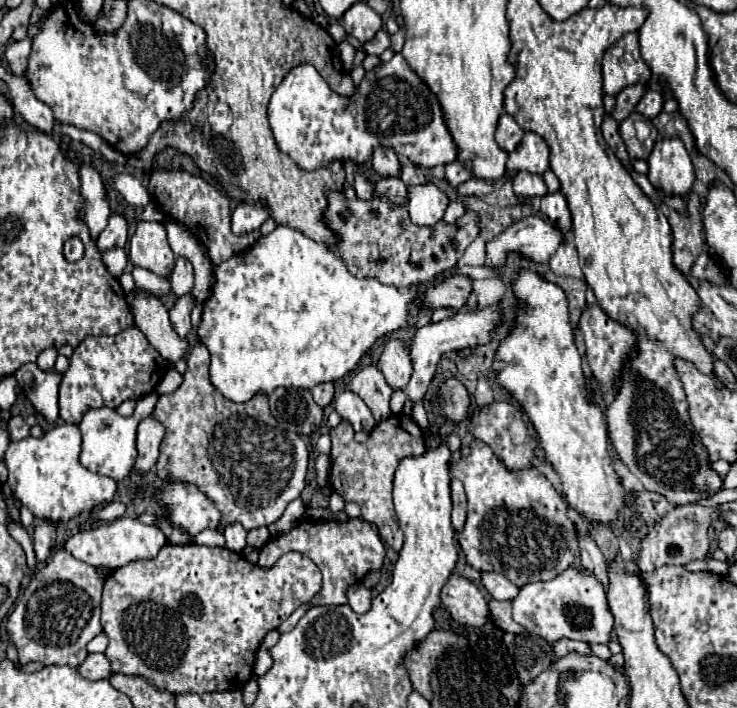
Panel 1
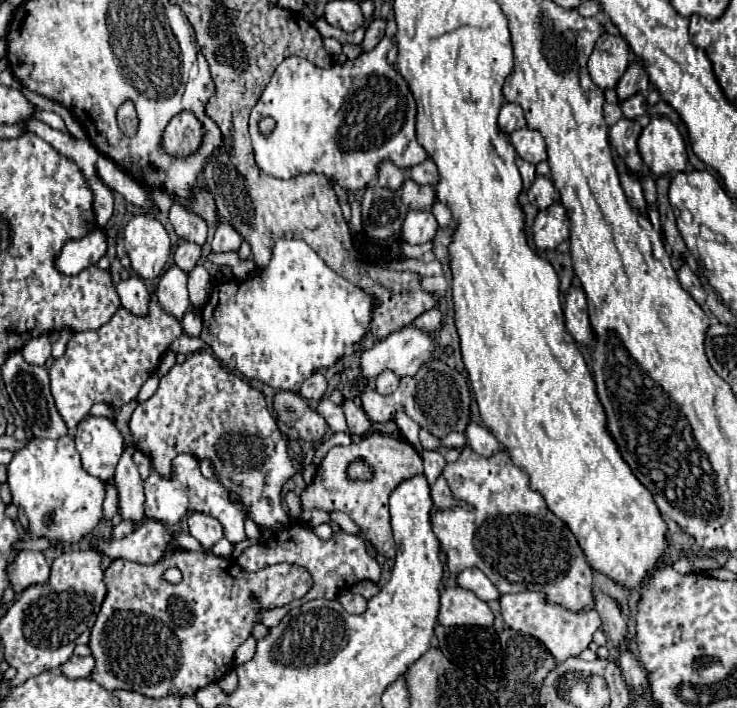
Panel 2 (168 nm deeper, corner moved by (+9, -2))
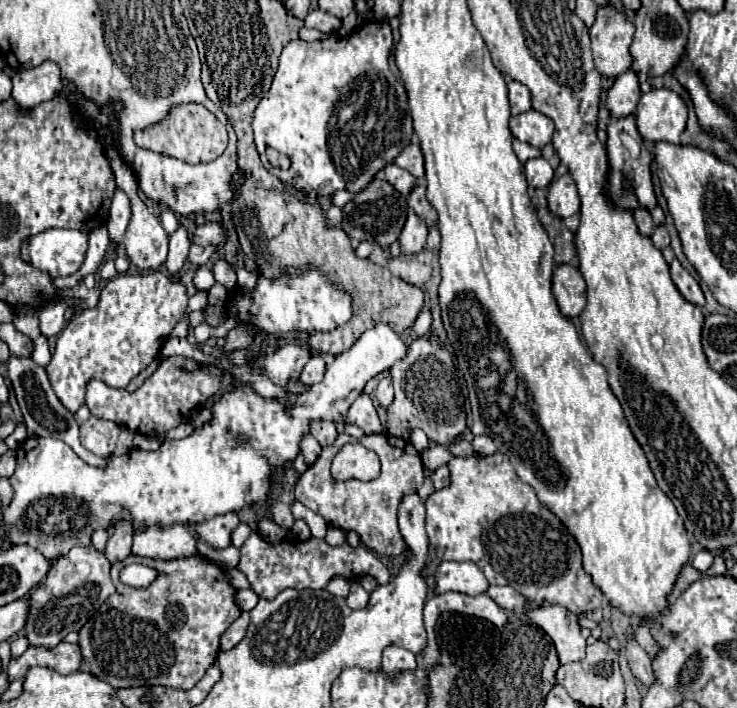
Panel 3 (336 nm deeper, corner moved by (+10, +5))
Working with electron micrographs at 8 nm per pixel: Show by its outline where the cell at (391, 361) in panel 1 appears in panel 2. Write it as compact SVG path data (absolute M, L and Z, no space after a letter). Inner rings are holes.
M383 371L377 379L375 379L375 387L377 387L377 391L381 393L381 395L389 395L389 393L393 393L395 389L397 389L397 385L399 385L399 377L393 373L393 371Z

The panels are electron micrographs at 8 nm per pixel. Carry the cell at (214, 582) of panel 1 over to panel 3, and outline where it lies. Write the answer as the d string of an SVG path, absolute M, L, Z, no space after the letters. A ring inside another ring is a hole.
M130 554L112 566L112 582L116 592L78 632L78 646L84 656L80 668L116 690L156 684L184 690L194 688L212 662L216 662L220 636L240 616L240 608L234 604L236 590L228 582L226 570L196 556L152 560ZM128 564L152 566L158 570L158 578L144 590L124 586L118 576Z

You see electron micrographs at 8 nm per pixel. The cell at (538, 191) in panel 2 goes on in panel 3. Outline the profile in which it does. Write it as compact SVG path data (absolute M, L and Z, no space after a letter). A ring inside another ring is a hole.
M542 156L528 160L524 164L524 172L526 172L528 186L532 186L532 188L546 188L552 182L552 174L554 174L550 162L544 160Z

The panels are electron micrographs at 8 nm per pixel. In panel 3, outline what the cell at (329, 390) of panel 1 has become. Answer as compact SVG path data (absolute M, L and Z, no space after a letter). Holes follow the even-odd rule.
M314 354L308 360L308 364L304 366L304 370L302 370L302 382L304 384L316 384L316 382L320 382L322 376L324 376L324 370L326 370L326 364L324 364L322 356Z

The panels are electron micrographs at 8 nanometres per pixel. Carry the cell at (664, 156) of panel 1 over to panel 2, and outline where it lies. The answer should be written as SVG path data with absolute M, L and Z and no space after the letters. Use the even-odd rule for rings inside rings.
M651 117L649 125L641 131L639 137L639 153L643 157L643 163L649 167L653 177L663 177L663 175L673 175L681 173L687 169L687 151L685 151L685 141L679 135L677 127L667 119L667 117Z

